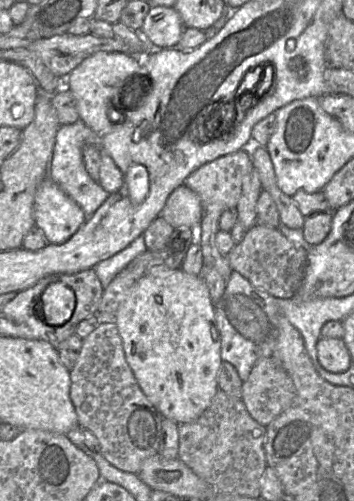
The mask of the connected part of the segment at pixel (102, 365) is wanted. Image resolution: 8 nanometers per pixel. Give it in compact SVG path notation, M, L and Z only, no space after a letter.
M101 322L83 339L81 352L70 371L70 398L79 428L91 431L99 440L100 454L114 467L129 473L139 472L143 461L159 453L162 414L147 399L126 361L122 339L114 322Z

